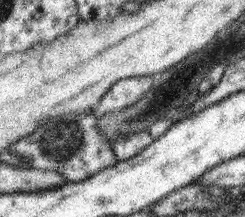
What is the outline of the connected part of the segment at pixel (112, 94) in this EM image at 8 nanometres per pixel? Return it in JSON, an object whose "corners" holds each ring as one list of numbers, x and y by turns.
{"corners":[[152,76,128,77,112,85,97,104,96,113,100,117,105,113,115,112,133,105,141,96,151,89]]}

